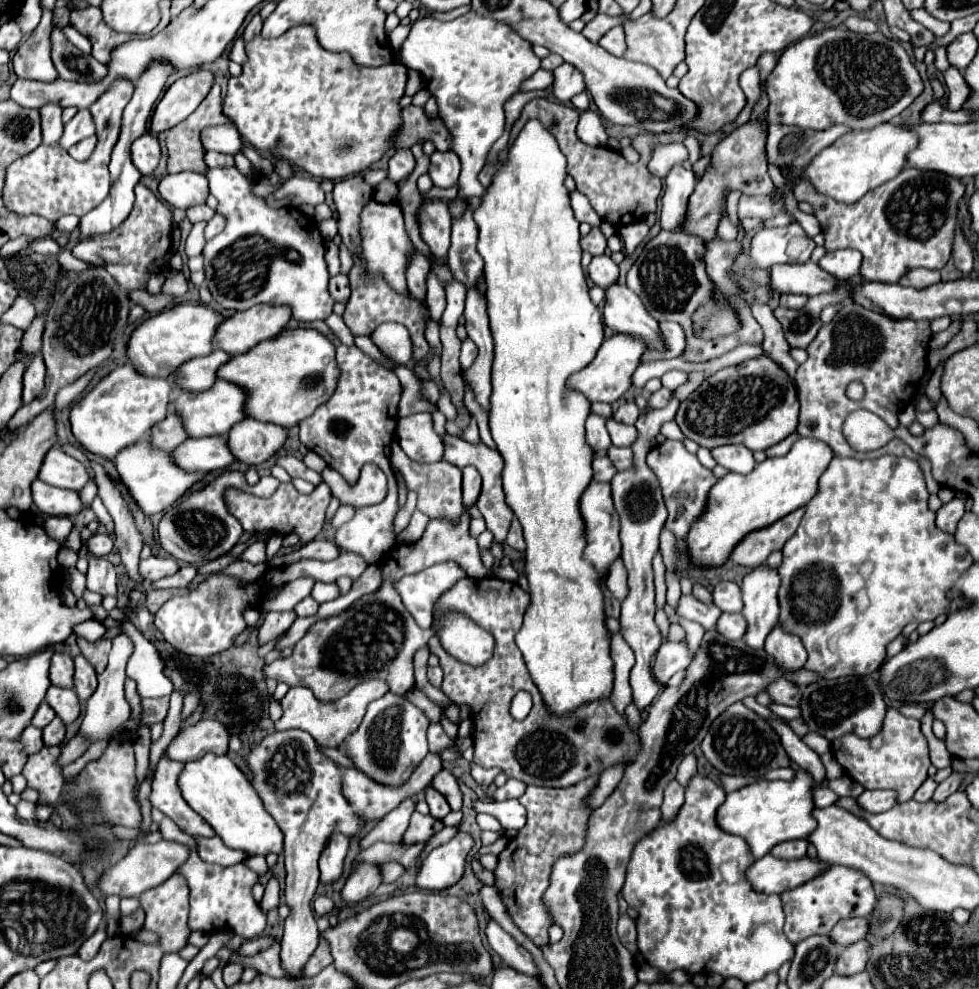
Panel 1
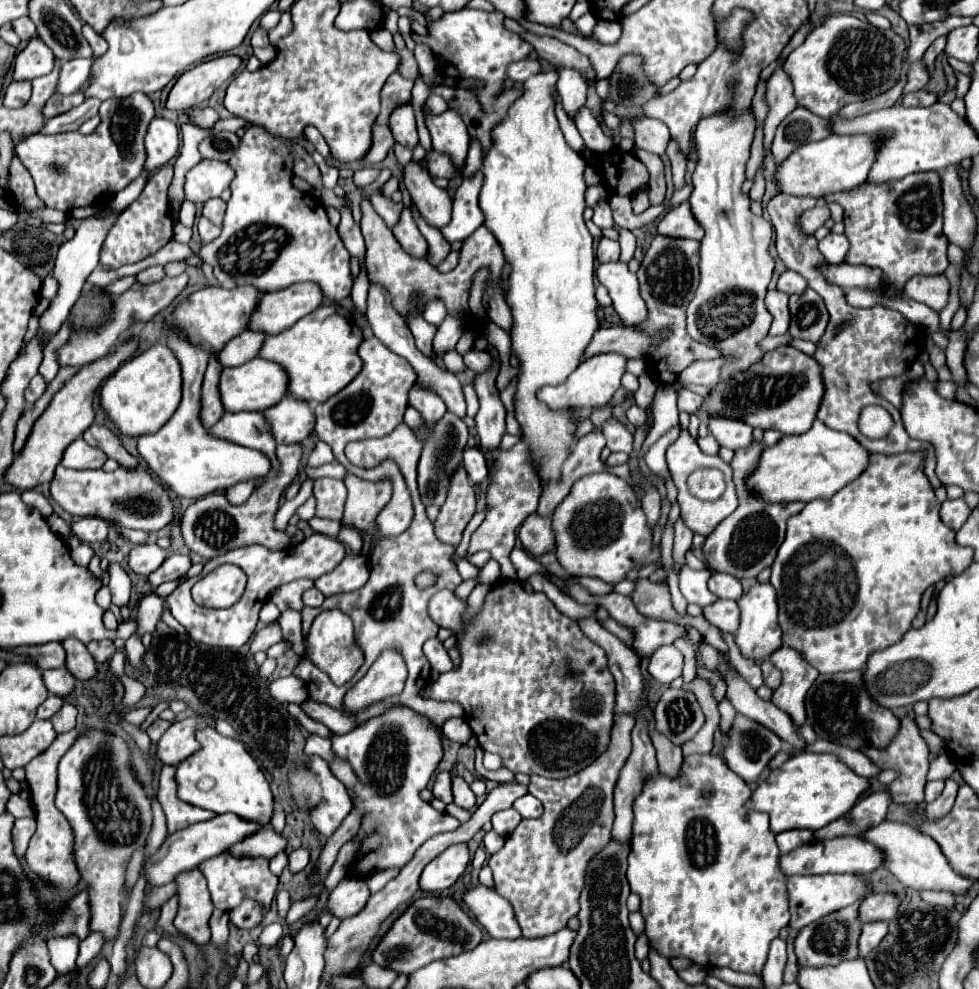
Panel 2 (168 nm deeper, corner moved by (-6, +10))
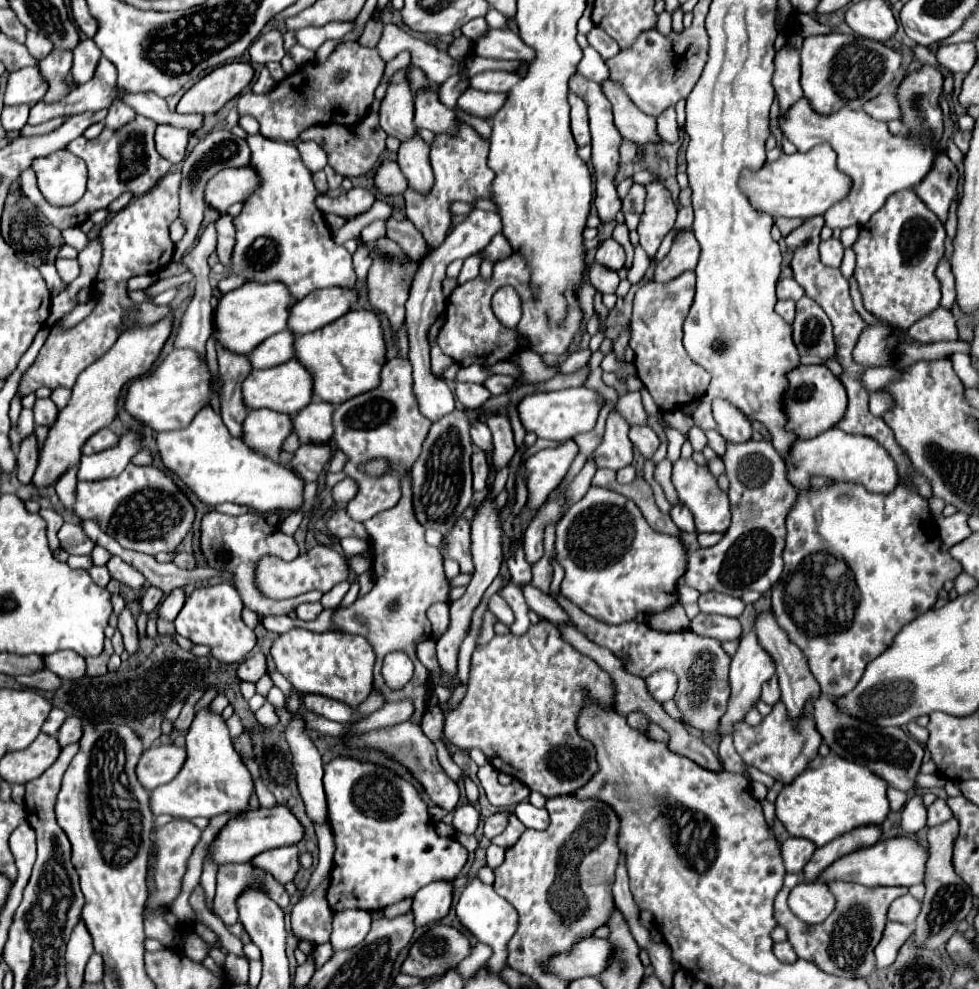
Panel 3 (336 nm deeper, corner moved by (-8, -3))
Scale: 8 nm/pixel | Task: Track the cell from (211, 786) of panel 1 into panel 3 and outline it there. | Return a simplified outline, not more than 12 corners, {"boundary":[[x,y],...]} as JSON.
{"boundary":[[199,710],[153,814],[237,816],[255,792],[221,716]]}

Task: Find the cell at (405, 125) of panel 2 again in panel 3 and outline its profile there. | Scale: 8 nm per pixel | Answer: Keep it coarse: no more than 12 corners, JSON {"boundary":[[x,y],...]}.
{"boundary":[[401,70],[389,80],[379,118],[387,136],[415,136],[413,94]]}

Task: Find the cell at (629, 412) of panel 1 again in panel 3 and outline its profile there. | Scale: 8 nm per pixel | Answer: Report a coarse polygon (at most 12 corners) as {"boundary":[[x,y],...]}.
{"boundary":[[631,426],[629,438],[651,458],[659,438],[649,426]]}

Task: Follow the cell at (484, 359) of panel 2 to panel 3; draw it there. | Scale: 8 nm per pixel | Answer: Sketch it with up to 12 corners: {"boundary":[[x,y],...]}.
{"boundary":[[489,376],[483,386],[499,396],[513,386],[513,376]]}

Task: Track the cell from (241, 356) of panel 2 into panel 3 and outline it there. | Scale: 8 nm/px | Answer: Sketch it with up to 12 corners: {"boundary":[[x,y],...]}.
{"boundary":[[289,330],[269,336],[251,354],[251,368],[273,368],[293,358]]}

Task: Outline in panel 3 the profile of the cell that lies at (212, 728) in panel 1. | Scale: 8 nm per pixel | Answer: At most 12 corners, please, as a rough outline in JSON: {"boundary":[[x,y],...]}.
{"boundary":[[163,744],[149,748],[137,764],[147,790],[179,774],[187,750]]}

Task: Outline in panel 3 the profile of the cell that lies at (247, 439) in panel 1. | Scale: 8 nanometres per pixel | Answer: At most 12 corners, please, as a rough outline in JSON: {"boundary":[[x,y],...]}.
{"boundary":[[311,400],[291,416],[291,432],[305,444],[327,444],[333,406]]}

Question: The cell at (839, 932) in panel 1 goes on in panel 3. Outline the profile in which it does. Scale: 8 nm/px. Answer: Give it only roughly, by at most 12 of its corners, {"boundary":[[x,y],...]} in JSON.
{"boundary":[[911,894],[891,902],[887,920],[911,926],[921,904]]}

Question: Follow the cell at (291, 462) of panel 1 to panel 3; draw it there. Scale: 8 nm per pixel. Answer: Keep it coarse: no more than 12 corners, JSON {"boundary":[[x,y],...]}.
{"boundary":[[351,478],[333,486],[331,494],[337,504],[349,502],[357,494]]}

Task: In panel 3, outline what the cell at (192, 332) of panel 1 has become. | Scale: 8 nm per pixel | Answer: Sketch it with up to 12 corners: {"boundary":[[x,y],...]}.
{"boundary":[[279,282],[221,296],[213,338],[249,354],[287,328],[295,300]]}

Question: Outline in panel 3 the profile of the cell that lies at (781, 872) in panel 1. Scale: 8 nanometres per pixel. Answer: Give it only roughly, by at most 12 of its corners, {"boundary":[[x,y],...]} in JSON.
{"boundary":[[913,838],[851,852],[819,882],[913,886],[927,852]]}

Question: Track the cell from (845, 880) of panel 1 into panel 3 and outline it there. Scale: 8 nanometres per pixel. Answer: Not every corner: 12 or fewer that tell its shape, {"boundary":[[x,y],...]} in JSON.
{"boundary":[[801,882],[789,894],[791,912],[821,924],[835,910],[827,884]]}

